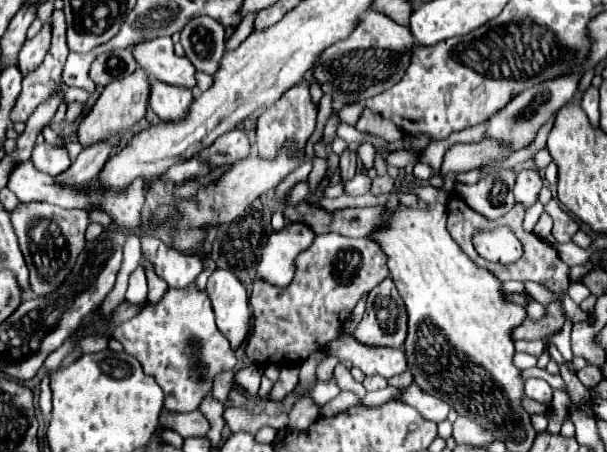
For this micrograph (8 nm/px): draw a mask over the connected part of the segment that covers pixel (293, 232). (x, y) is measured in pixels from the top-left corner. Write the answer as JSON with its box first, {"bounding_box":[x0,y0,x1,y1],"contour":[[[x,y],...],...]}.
{"bounding_box":[257,221,313,287],"contour":[[[301,221],[287,223],[281,231],[271,233],[257,267],[257,277],[279,287],[289,285],[293,279],[295,257],[313,243],[313,237],[313,229]]]}

